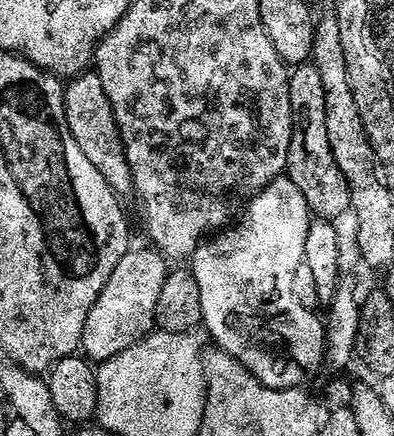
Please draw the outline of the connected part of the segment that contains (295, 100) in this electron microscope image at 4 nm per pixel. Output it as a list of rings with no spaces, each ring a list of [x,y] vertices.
[[[311,64],[295,66],[290,76],[290,111],[294,117],[294,131],[286,157],[286,174],[303,192],[306,206],[317,217],[334,219],[336,215],[350,208],[348,182],[332,156],[328,144],[328,123],[324,108],[324,88],[327,83],[322,74]]]

